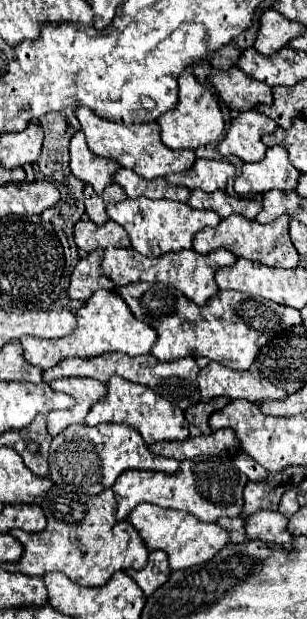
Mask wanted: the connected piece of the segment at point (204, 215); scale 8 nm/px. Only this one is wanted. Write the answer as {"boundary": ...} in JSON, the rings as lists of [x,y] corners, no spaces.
{"boundary":[[[126,198],[118,204],[108,204],[108,216],[120,224],[132,242],[132,248],[142,256],[162,256],[168,252],[192,248],[192,238],[202,228],[214,228],[220,222],[220,216],[212,210],[194,210],[188,204],[174,200],[150,200],[150,198]]]}

